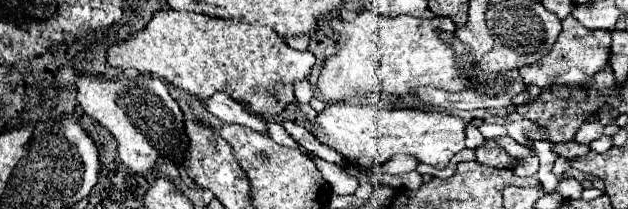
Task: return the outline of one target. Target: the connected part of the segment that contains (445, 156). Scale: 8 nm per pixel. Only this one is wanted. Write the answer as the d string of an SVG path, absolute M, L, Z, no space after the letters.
M330 104L316 116L316 126L310 134L344 156L346 162L360 168L374 168L390 160L394 154L414 156L418 162L434 166L438 170L446 168L450 158L464 150L466 122L448 112L436 110L414 110L414 108L394 108L394 106L354 106L354 104Z

